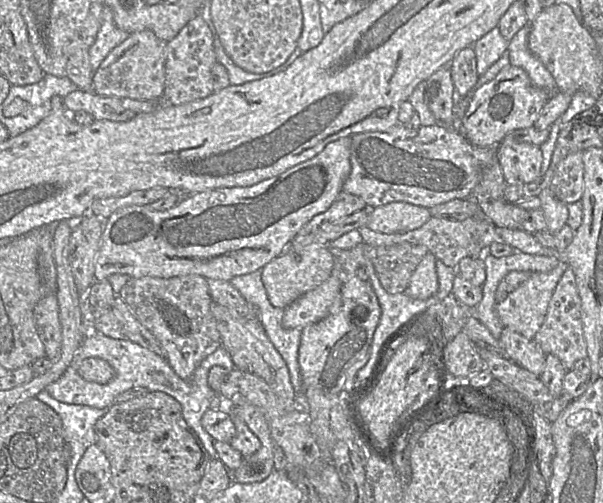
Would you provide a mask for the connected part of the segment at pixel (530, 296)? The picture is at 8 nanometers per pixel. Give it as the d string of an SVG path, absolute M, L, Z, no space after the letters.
M559 262L548 272L509 272L499 283L495 294L496 310L503 327L510 328L527 339L534 339L545 320L553 292L567 268L565 262Z

